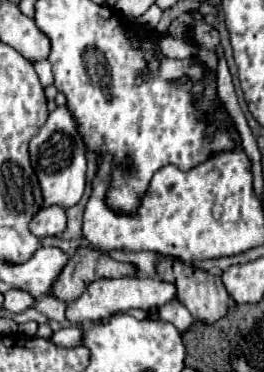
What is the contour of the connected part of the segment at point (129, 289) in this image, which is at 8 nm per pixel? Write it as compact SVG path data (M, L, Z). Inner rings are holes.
M131 275L131 277L119 277L119 279L97 279L95 283L89 283L85 287L85 291L83 291L83 295L79 295L79 299L75 299L73 303L67 305L67 319L77 325L93 323L93 321L101 321L113 313L125 313L133 307L153 309L153 307L159 307L159 305L171 301L173 297L175 297L175 287L171 283L151 279L151 277Z

